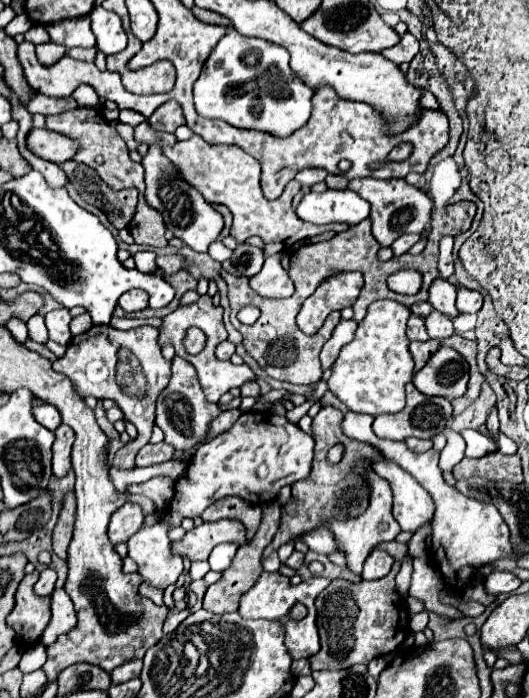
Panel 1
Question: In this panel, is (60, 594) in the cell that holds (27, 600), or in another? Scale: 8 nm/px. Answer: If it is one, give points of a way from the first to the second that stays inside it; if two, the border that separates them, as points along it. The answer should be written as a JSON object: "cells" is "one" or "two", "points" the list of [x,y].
{"cells":"two","points":[[41,642],[41,636],[44,634],[45,628],[48,626],[49,620],[51,620],[52,618],[51,595]]}

